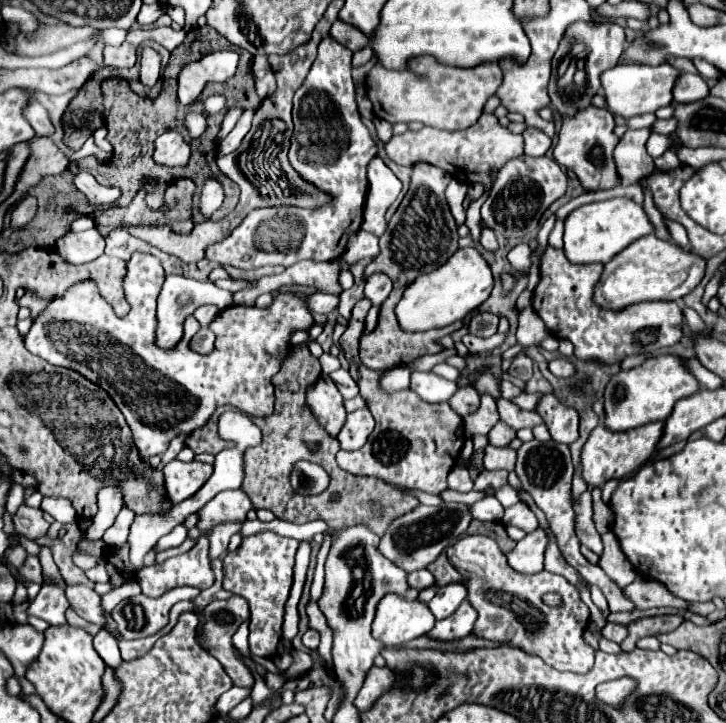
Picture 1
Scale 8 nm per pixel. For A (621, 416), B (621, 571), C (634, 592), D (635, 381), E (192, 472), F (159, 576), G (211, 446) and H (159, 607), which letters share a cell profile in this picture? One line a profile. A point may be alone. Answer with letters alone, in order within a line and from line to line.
A D
B
C
E
F
G
H

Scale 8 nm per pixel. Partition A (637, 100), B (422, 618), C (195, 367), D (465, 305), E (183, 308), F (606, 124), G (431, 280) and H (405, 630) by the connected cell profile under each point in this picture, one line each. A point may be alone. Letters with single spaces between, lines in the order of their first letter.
A
B H
C
D G
E
F

